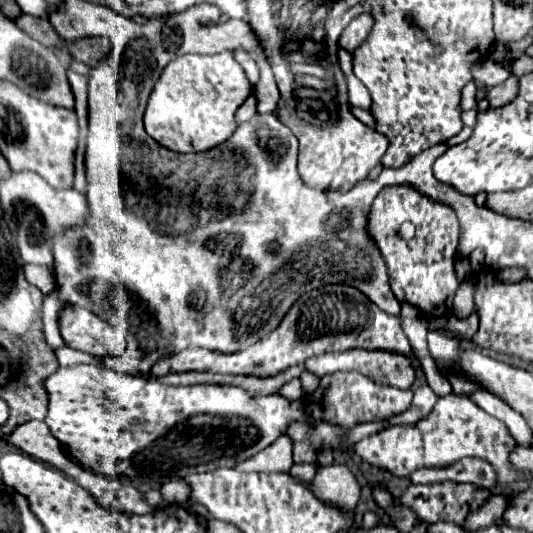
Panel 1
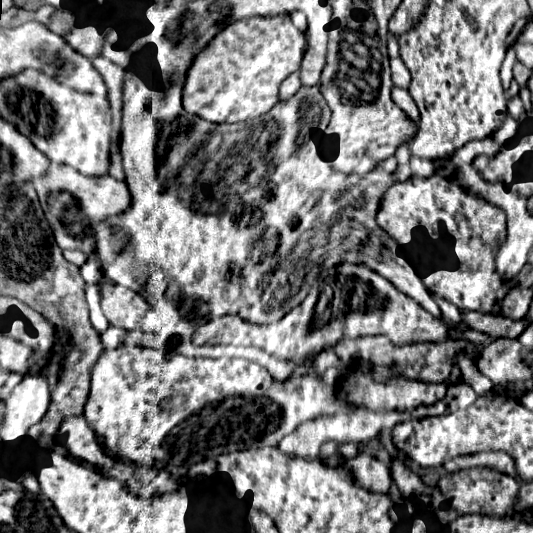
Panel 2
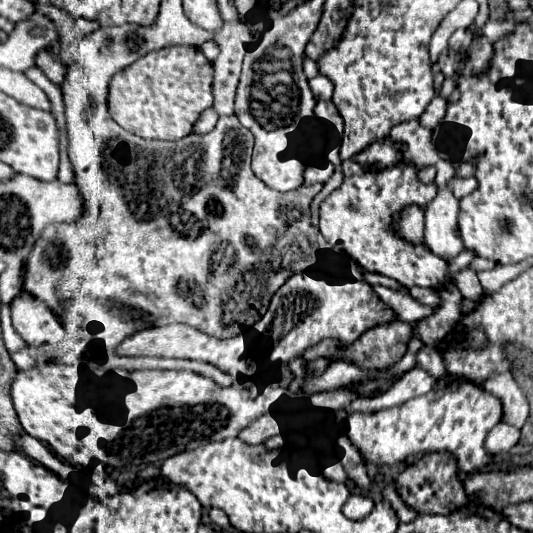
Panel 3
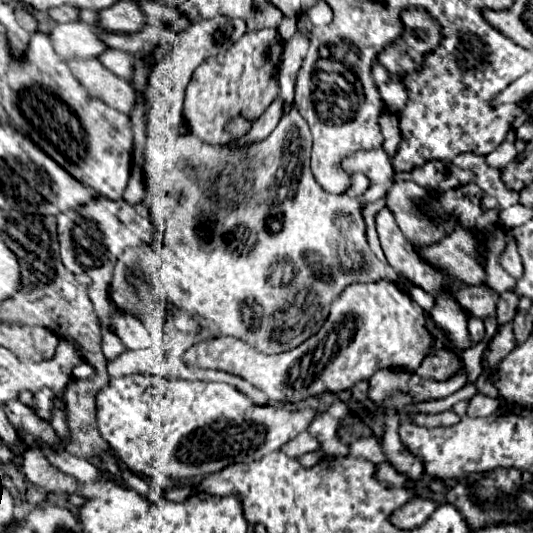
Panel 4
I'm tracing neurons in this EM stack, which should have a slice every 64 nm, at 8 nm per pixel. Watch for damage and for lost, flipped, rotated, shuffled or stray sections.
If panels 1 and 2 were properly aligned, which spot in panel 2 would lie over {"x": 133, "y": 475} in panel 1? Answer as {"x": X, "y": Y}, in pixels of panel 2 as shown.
{"x": 169, "y": 458}

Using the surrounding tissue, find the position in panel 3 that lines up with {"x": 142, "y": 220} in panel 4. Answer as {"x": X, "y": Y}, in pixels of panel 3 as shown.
{"x": 77, "y": 199}

